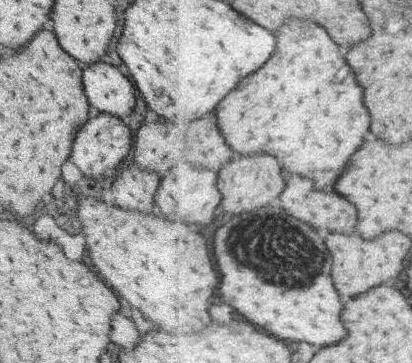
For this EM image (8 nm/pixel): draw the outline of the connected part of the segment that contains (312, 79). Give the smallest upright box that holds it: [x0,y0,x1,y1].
[219,19,371,191]

